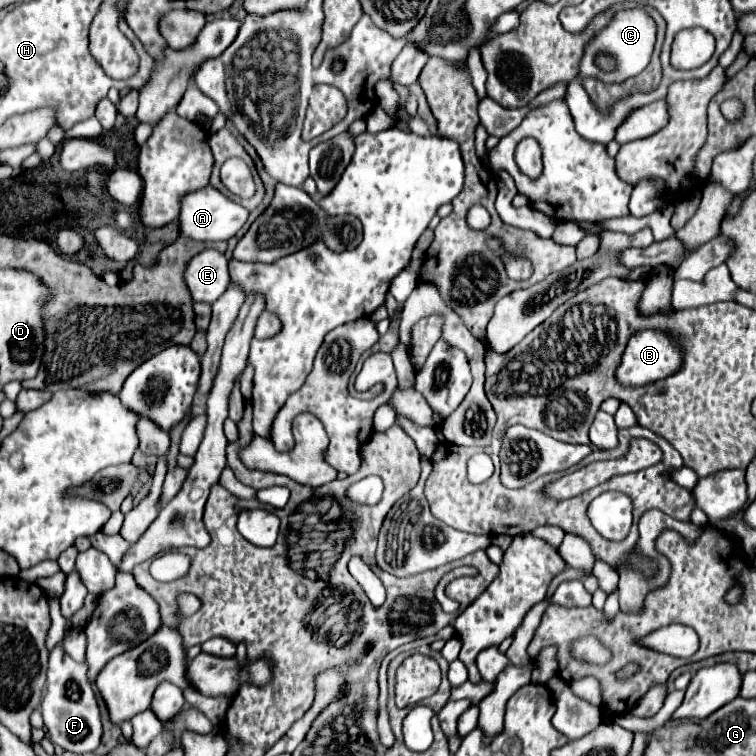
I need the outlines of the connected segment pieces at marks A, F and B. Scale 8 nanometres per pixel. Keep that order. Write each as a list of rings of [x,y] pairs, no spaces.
[[[204,186],[204,190],[194,190],[188,192],[180,198],[180,216],[178,216],[178,228],[180,234],[192,240],[206,240],[206,242],[216,242],[216,240],[228,240],[232,238],[246,222],[248,210],[228,196],[224,196],[220,190],[212,186]]]
[[[60,644],[50,652],[48,658],[46,694],[42,698],[40,708],[44,714],[44,728],[48,730],[52,744],[58,744],[68,752],[78,754],[96,750],[102,738],[102,722],[94,690],[86,680],[86,666],[74,662],[68,654],[64,654]]]
[[[644,330],[630,338],[630,342],[624,350],[620,368],[616,372],[616,378],[630,386],[644,386],[648,382],[656,382],[656,380],[672,374],[680,366],[682,366],[682,350],[674,342],[674,338],[670,334],[664,334],[658,330]]]

